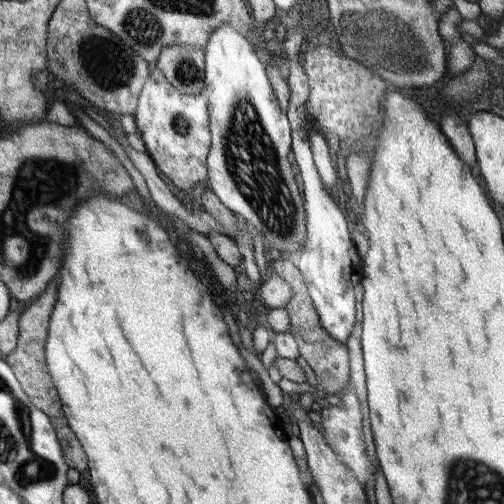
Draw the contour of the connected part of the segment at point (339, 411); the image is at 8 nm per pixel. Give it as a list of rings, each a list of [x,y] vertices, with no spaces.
[[[349,390],[346,394],[340,395],[342,404],[338,406],[324,405],[324,408],[320,411],[322,416],[322,423],[318,425],[322,437],[326,439],[326,443],[334,449],[334,453],[340,456],[343,464],[354,474],[354,477],[358,479],[358,483],[362,484],[362,488],[366,490],[366,485],[369,483],[371,475],[368,471],[369,461],[368,458],[365,437],[363,432],[363,416],[361,403],[357,398],[354,390]]]

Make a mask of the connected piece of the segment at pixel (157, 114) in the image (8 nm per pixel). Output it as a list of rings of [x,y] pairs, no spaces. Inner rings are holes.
[[[155,67],[146,79],[139,94],[137,110],[133,117],[158,170],[172,181],[180,192],[196,195],[201,185],[208,181],[207,156],[211,149],[207,95],[182,94],[176,90],[164,73]]]

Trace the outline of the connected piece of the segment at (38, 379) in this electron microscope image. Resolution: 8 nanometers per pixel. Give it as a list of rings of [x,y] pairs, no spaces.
[[[55,277],[47,286],[38,299],[20,315],[20,341],[18,349],[8,354],[6,363],[13,368],[16,377],[20,380],[24,392],[33,402],[34,407],[40,406],[40,409],[47,414],[58,434],[58,442],[62,446],[62,456],[69,468],[77,470],[80,474],[85,474],[88,470],[88,457],[82,448],[76,434],[70,424],[68,424],[66,414],[62,411],[61,401],[52,382],[52,378],[47,370],[45,358],[45,345],[47,344],[48,332],[50,328],[50,317],[54,310],[56,299],[58,298],[59,280]]]

